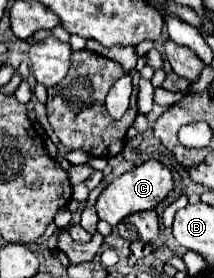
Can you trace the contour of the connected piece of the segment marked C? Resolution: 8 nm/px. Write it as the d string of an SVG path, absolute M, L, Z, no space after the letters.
M147 159L139 165L135 165L131 171L117 177L115 181L111 181L107 185L107 189L101 191L101 195L97 197L95 209L97 209L97 215L101 221L107 221L115 227L127 215L133 215L137 211L155 209L167 197L167 193L171 189L173 189L173 173L167 167L163 167L157 159Z

